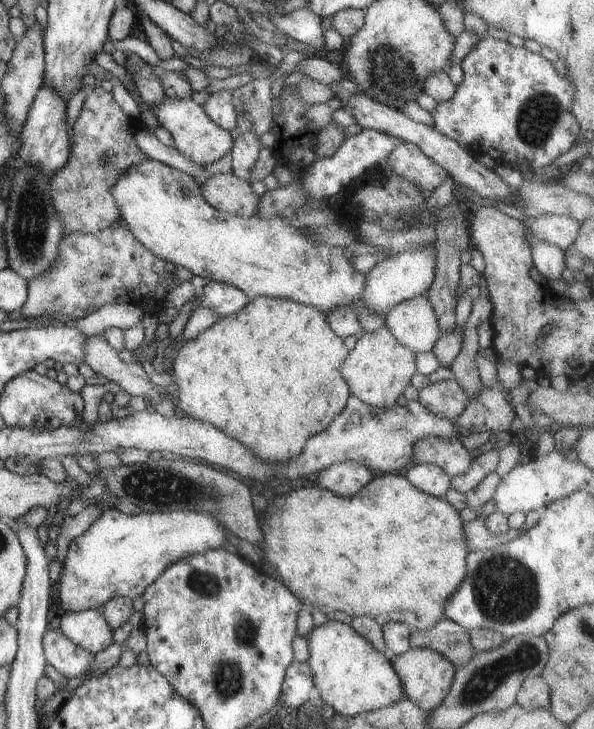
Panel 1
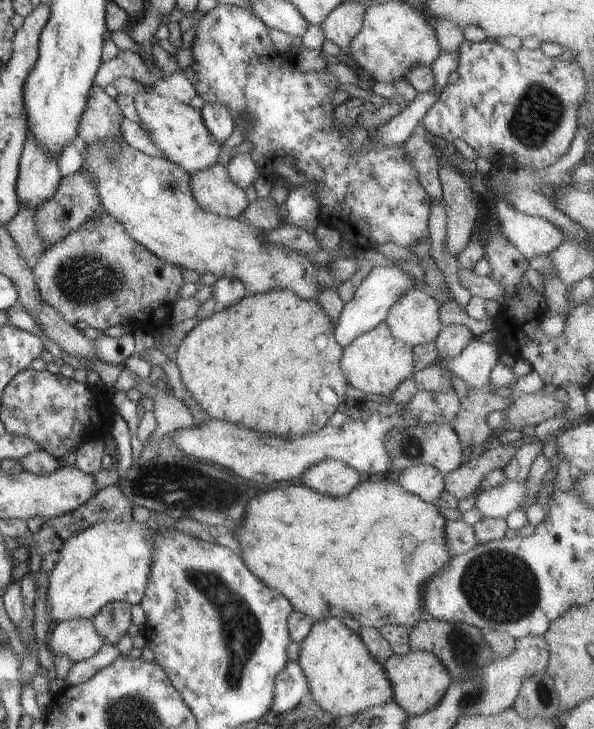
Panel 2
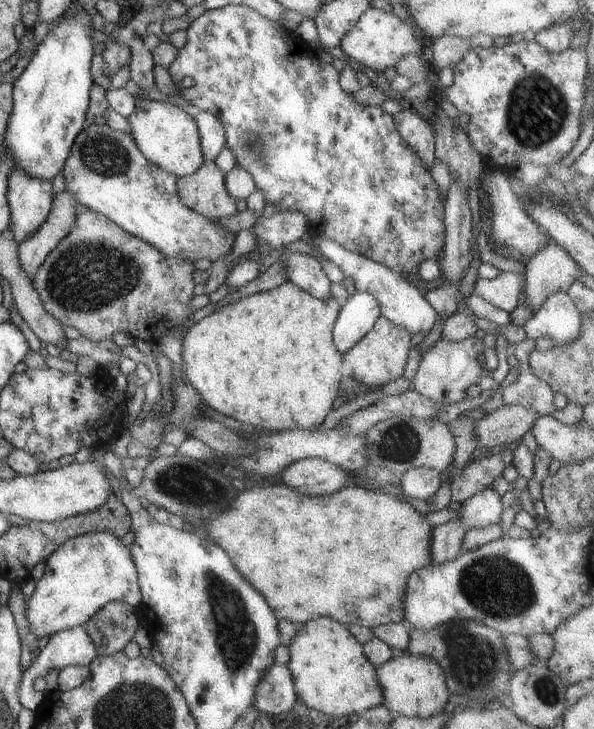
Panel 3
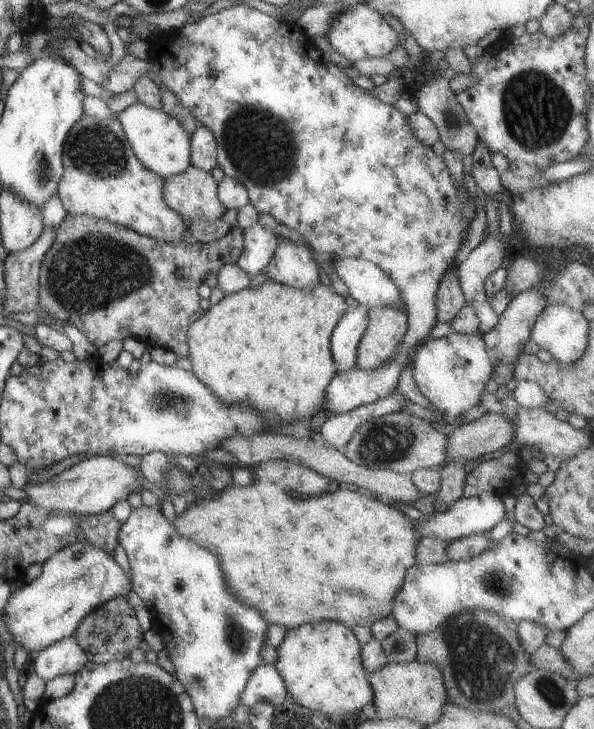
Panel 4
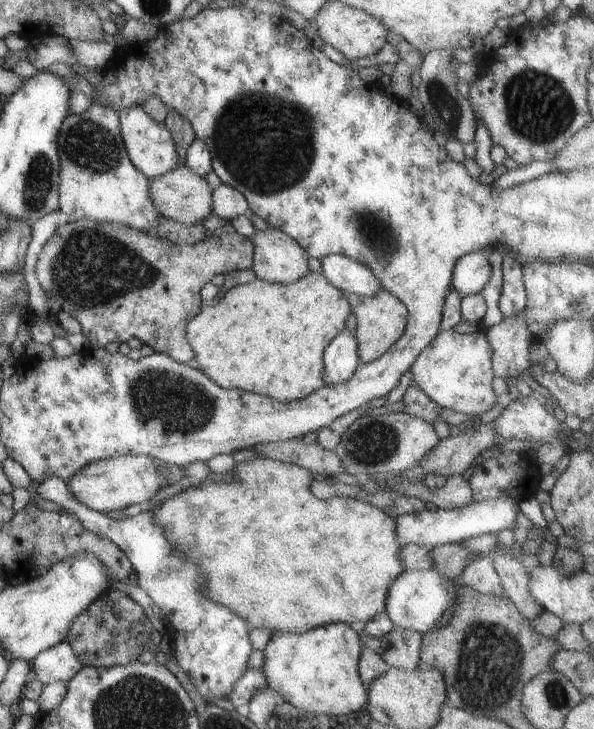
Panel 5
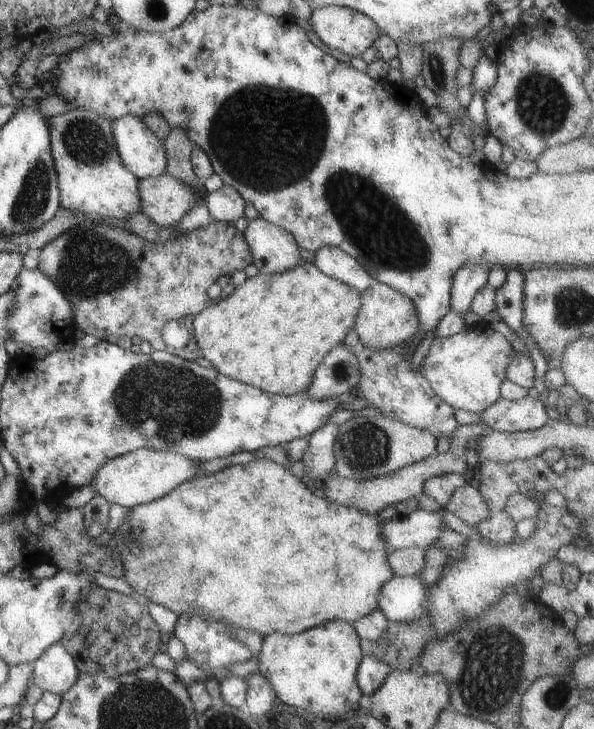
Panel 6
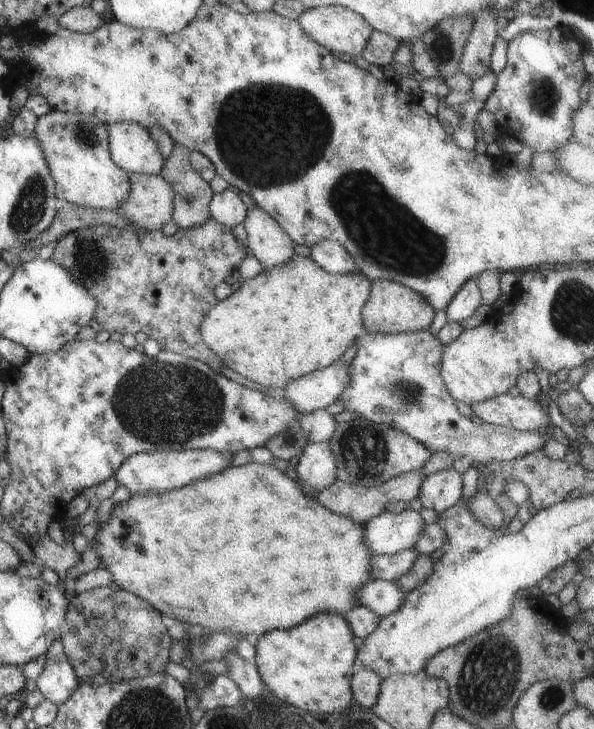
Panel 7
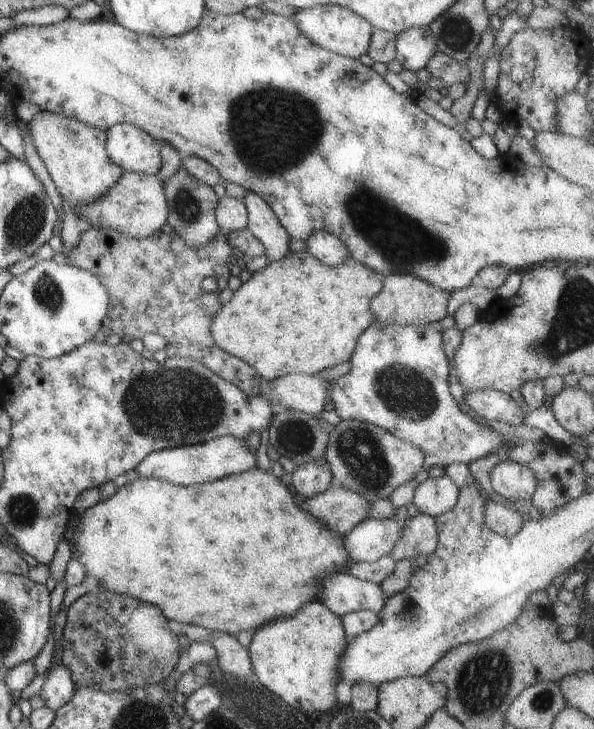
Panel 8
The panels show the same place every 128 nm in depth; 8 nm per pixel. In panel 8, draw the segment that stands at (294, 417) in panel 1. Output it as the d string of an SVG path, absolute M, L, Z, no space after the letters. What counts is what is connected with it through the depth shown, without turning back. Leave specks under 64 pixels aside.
M287 251L281 258L270 260L264 267L257 269L246 282L241 283L237 290L232 292L232 297L226 303L221 305L219 312L213 317L209 325L210 335L213 337L214 346L223 349L230 355L246 362L252 369L255 369L261 378L270 381L271 379L289 374L299 373L306 375L315 375L323 369L328 369L333 365L348 361L355 348L355 343L359 335L374 321L374 314L369 308L369 301L375 296L382 287L383 276L378 272L371 270L363 263L357 262L353 257L347 256L343 262L335 266L324 265L307 251Z

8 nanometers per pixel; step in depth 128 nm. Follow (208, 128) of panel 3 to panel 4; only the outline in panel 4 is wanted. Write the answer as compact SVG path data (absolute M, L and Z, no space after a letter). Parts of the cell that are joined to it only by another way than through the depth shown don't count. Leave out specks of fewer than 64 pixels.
M198 123L196 125L197 128L191 134L189 160L195 168L211 171L217 165L215 136L211 134L211 130L207 130L207 126Z

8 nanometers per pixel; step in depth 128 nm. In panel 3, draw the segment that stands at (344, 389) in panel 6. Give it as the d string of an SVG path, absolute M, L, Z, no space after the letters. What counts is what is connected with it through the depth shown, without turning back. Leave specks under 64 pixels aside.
M357 289L354 294L341 301L338 315L332 328L334 347L343 354L347 352L381 315L374 297Z

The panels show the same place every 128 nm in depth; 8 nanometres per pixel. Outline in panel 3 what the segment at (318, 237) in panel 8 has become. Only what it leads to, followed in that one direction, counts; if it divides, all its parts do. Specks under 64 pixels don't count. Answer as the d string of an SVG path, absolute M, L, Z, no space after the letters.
M312 239L322 256L335 264L335 266L338 266L338 270L342 271L344 277L351 278L356 288L359 290L364 289L365 292L370 293L374 297L378 303L380 314L387 318L389 322L392 322L395 326L403 327L410 336L417 332L427 334L431 329L431 326L437 319L436 310L431 308L431 305L414 284L407 282L396 272L389 270L382 264L345 250L339 244L331 242L331 239Z

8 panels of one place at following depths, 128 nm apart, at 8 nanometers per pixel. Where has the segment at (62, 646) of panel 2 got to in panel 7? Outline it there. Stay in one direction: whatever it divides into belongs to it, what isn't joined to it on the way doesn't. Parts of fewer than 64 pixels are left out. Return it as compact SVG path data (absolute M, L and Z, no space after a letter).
M60 637L51 643L44 655L46 661L35 680L36 689L49 702L60 705L71 696L81 680L76 677L73 667L68 663Z

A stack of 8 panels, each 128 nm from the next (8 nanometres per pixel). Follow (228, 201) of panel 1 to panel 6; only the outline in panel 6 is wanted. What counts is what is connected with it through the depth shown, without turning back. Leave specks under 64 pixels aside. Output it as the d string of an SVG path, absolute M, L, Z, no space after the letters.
M163 172L156 177L138 179L140 210L157 226L173 227L203 196L180 180Z

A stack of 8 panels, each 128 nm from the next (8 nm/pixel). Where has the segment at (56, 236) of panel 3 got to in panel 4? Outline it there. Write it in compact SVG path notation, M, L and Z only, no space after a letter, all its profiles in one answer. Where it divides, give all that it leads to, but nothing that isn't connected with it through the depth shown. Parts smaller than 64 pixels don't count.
M44 226L39 238L28 248L20 252L7 253L3 267L5 300L2 304L6 316L37 308L41 258L53 244L55 232L57 228Z

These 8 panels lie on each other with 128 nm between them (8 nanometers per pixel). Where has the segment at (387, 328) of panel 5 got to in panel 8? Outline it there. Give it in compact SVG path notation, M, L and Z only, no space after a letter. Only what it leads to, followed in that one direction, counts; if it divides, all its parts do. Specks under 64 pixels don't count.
M391 273L382 280L381 290L371 297L369 308L374 320L398 325L425 326L439 321L445 315L445 306L449 293L410 274Z

